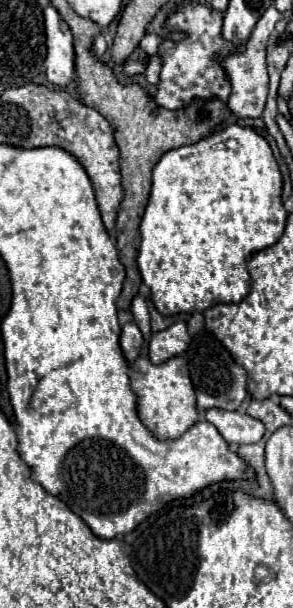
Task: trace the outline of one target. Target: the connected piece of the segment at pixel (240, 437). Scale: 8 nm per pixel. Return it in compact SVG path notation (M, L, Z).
M211 408L205 412L205 420L211 422L229 444L255 444L265 434L265 424L261 424L261 420L253 420L249 414Z

